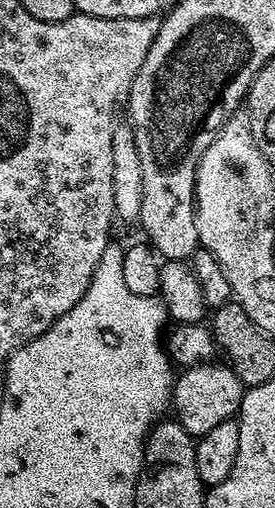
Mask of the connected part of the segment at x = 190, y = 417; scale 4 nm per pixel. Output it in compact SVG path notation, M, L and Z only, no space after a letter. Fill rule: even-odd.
M207 362L185 367L175 377L172 386L171 411L174 418L194 438L214 430L222 422L233 419L239 413L240 403L246 391L244 384L237 378L227 363Z

